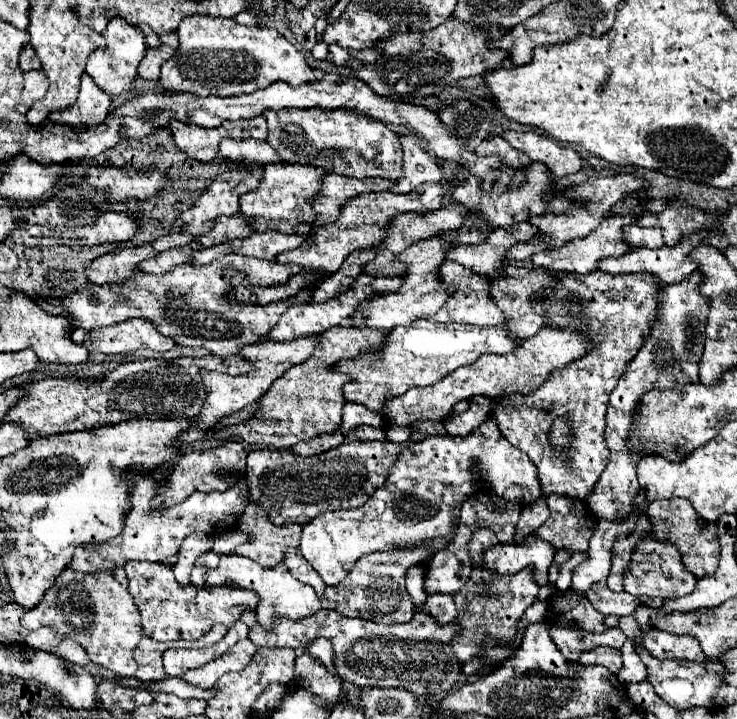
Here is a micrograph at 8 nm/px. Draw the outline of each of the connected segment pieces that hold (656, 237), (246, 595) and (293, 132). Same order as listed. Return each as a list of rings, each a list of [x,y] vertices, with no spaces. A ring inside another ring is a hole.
[[[625,226],[623,228],[625,240],[631,248],[661,248],[665,246],[659,228],[641,228],[641,226]]]
[[[133,562],[125,566],[125,572],[129,576],[129,592],[133,594],[133,600],[137,602],[137,608],[141,612],[141,626],[149,638],[167,642],[167,640],[197,640],[203,634],[207,634],[215,624],[223,624],[225,628],[231,628],[237,620],[241,620],[241,614],[251,610],[257,612],[259,596],[251,590],[241,588],[197,588],[187,586],[181,588],[177,580],[173,578],[173,572],[165,564],[149,564],[149,562]]]
[[[317,106],[303,109],[284,108],[275,112],[279,118],[275,120],[275,124],[273,118],[269,118],[269,126],[273,126],[275,130],[269,130],[267,142],[275,146],[277,154],[283,156],[285,162],[309,162],[313,154],[325,148],[334,148],[338,150],[333,161],[334,172],[337,174],[355,178],[365,178],[367,174],[371,174],[373,178],[399,178],[399,172],[403,168],[401,138],[383,122],[355,114],[345,108],[323,110]]]

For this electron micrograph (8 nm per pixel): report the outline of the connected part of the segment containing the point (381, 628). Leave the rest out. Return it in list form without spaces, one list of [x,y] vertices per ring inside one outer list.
[[[427,608],[417,610],[411,622],[393,624],[393,626],[377,624],[377,622],[369,622],[369,620],[347,618],[347,616],[341,616],[339,612],[319,610],[313,616],[307,616],[301,620],[279,618],[273,622],[271,628],[263,628],[261,624],[255,624],[253,628],[249,628],[249,638],[257,648],[287,646],[287,648],[295,648],[295,650],[305,650],[313,640],[327,638],[335,650],[333,664],[337,668],[337,676],[341,676],[345,682],[351,682],[359,688],[363,688],[363,686],[395,686],[395,688],[405,688],[417,696],[439,696],[439,698],[447,696],[455,688],[457,676],[461,674],[461,662],[455,656],[445,656],[445,644],[449,646],[453,636],[455,636],[455,632],[451,632],[451,624],[439,626]]]

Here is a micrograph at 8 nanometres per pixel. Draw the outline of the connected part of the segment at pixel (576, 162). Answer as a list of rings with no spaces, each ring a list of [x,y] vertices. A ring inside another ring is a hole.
[[[505,132],[503,136],[515,150],[527,154],[531,162],[545,164],[553,178],[563,178],[583,168],[581,156],[571,146],[559,146],[555,140],[547,136],[539,136],[533,132],[531,134]]]

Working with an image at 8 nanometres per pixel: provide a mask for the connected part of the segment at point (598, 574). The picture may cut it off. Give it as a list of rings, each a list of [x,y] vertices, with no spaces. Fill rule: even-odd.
[[[631,514],[623,522],[609,522],[609,520],[599,520],[597,528],[589,540],[589,550],[587,558],[573,570],[571,578],[571,588],[577,594],[585,594],[591,584],[607,580],[609,570],[611,570],[611,546],[617,536],[629,534],[637,520],[637,514]]]

